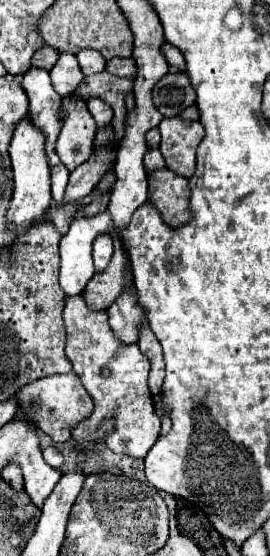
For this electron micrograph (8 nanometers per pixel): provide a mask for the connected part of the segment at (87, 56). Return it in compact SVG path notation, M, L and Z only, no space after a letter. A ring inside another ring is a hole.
M86 49L86 51L78 53L76 57L78 57L80 69L82 69L82 73L84 73L84 75L100 73L100 71L104 71L104 67L106 67L106 61L104 61L104 57L102 57L98 51Z

